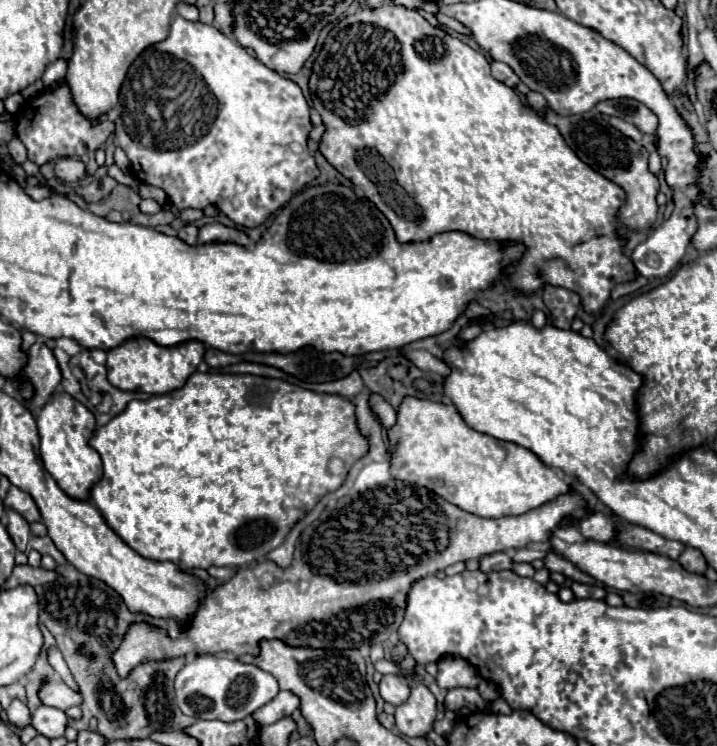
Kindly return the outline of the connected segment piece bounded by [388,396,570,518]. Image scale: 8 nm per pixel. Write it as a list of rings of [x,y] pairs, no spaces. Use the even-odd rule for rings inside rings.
[[[406,396],[396,412],[396,424],[388,430],[388,440],[392,448],[390,474],[394,478],[400,478],[404,482],[416,482],[418,486],[424,486],[442,496],[444,500],[460,506],[462,510],[482,518],[524,514],[570,490],[570,484],[560,478],[558,472],[544,466],[544,462],[532,450],[472,430],[460,418],[460,414],[456,414],[456,408],[452,404]]]

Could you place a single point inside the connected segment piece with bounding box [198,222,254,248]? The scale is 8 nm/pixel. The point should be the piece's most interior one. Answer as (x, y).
(215, 232)

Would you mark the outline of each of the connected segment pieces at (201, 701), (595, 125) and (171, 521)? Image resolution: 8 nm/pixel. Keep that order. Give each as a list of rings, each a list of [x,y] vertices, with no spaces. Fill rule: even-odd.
[[[206,654],[192,656],[176,676],[176,704],[186,716],[200,720],[236,722],[268,704],[278,692],[278,682],[262,668],[234,656]]]
[[[594,108],[590,112],[560,118],[560,114],[546,110],[546,122],[556,126],[566,140],[566,144],[576,152],[576,156],[588,164],[592,170],[612,180],[626,192],[624,204],[618,208],[618,220],[628,230],[648,230],[656,222],[658,204],[658,178],[648,170],[648,150],[642,144],[636,144],[632,138],[626,138],[616,128],[606,124],[606,118]]]
[[[194,372],[194,374],[188,378],[188,382],[186,382],[182,388],[178,388],[178,390],[172,390],[172,392],[160,394],[160,396],[150,396],[150,398],[146,398],[146,400],[132,400],[132,402],[128,402],[128,406],[126,406],[120,414],[116,414],[116,418],[112,418],[106,426],[100,426],[100,428],[94,430],[94,434],[90,436],[88,444],[90,444],[90,446],[100,454],[100,458],[102,458],[102,472],[104,472],[104,474],[102,474],[102,478],[92,486],[90,498],[92,498],[94,506],[100,510],[102,518],[106,520],[106,524],[108,524],[134,552],[138,552],[140,556],[144,556],[144,558],[148,558],[148,560],[158,560],[158,562],[172,562],[172,564],[176,564],[176,566],[182,568],[182,570],[190,570],[190,568],[204,568],[204,570],[206,570],[206,568],[210,568],[210,564],[212,564],[212,566],[236,566],[236,568],[240,568],[240,566],[252,564],[252,562],[258,560],[260,556],[266,556],[270,550],[278,548],[278,546],[284,542],[284,536],[290,532],[290,528],[292,528],[300,518],[304,518],[304,514],[306,514],[308,510],[312,510],[314,504],[316,504],[324,494],[334,492],[334,490],[338,490],[338,488],[344,484],[344,478],[346,478],[352,462],[356,462],[356,458],[360,458],[360,454],[364,454],[364,450],[368,450],[368,442],[364,442],[364,436],[356,430],[354,404],[352,404],[350,400],[346,400],[346,398],[342,398],[342,396],[334,396],[334,394],[316,394],[316,392],[304,390],[304,388],[300,388],[300,386],[288,384],[288,382],[284,382],[284,380],[272,380],[272,378],[248,376],[248,374],[212,374],[212,372],[208,372],[208,374]]]

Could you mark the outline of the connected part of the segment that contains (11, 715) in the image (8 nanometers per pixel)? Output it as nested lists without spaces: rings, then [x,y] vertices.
[[[14,700],[14,702],[8,706],[6,714],[8,714],[8,722],[14,724],[14,726],[18,726],[18,728],[26,728],[26,726],[32,724],[30,710],[28,710],[28,706],[26,706],[24,702],[20,702],[20,700]]]

